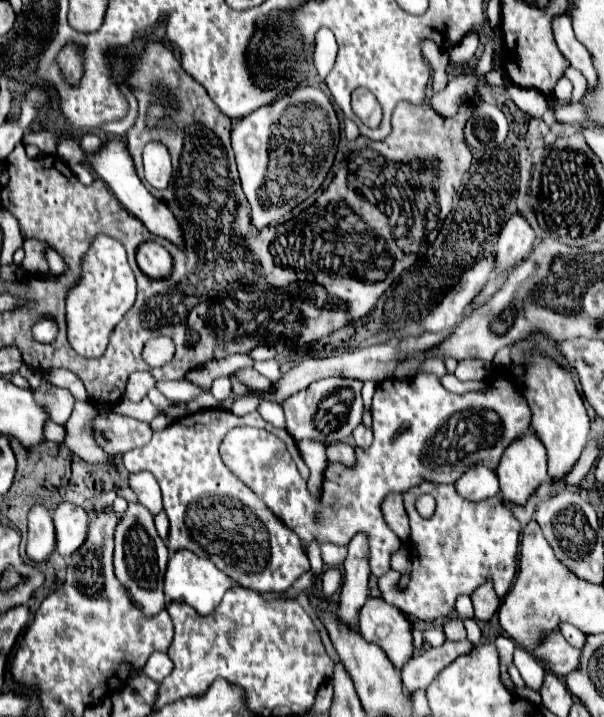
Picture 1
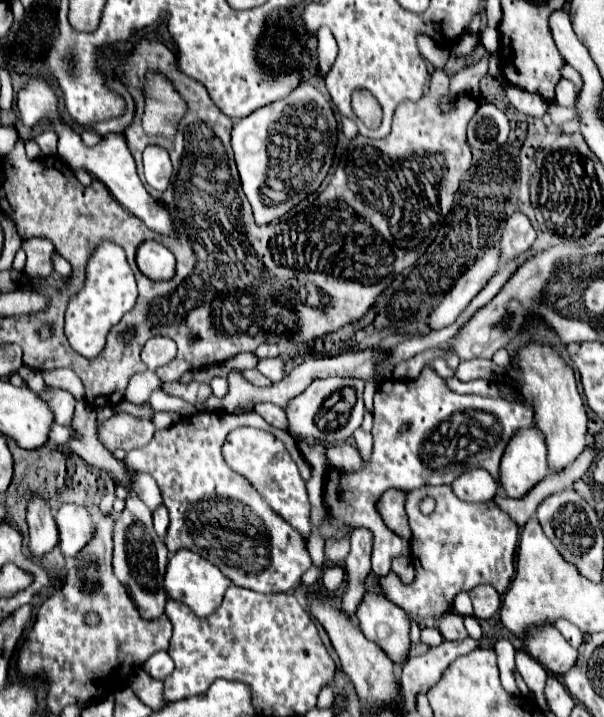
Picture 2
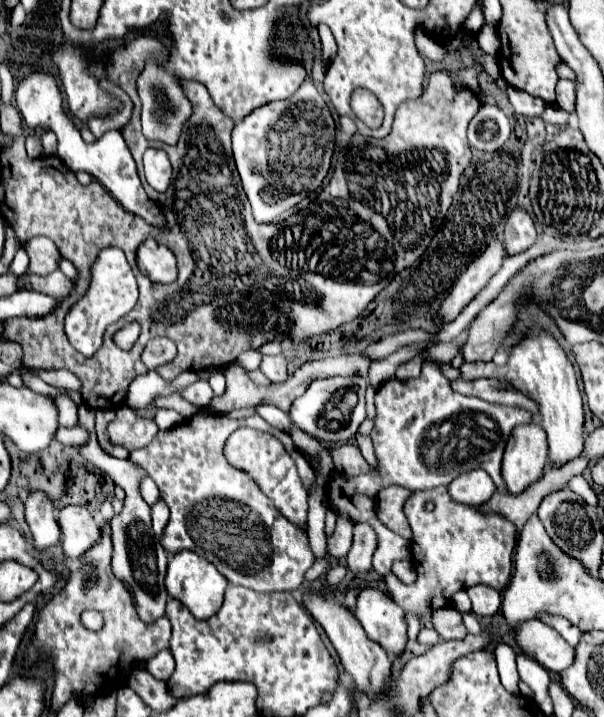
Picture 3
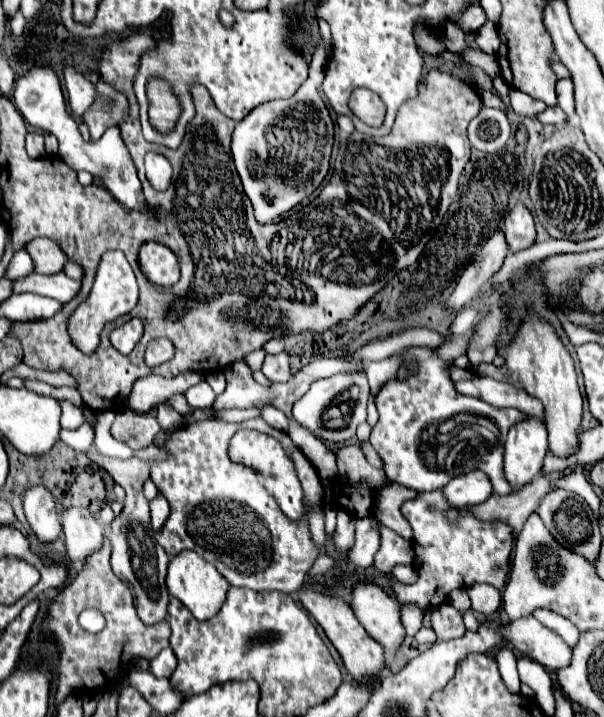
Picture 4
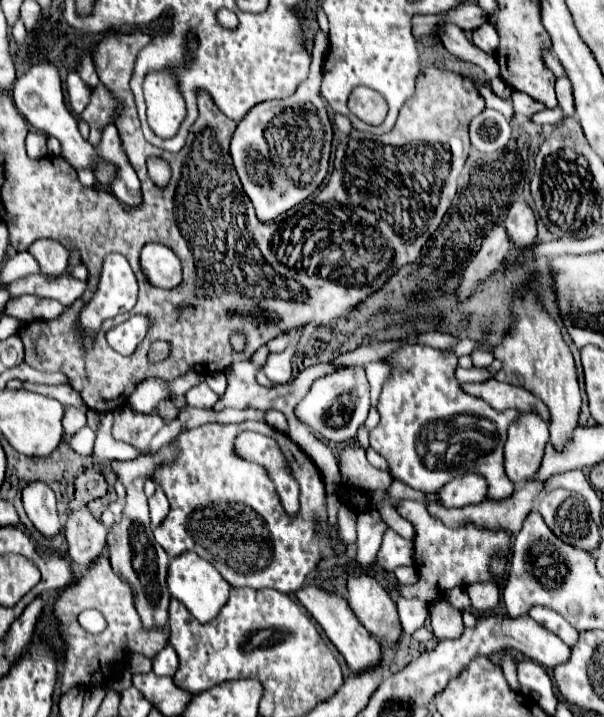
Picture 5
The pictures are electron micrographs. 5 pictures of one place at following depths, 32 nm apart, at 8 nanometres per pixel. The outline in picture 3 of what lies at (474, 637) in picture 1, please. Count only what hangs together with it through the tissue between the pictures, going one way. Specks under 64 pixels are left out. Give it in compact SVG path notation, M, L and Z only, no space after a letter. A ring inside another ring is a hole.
M473 612L462 614L464 625L470 634L478 635L481 632L481 625Z

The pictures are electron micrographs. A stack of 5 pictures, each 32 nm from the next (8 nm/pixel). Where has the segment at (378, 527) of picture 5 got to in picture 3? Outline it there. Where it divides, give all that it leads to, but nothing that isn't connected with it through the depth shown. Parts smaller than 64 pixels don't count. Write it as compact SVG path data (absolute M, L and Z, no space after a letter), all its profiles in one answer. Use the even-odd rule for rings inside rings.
M356 524L352 548L346 556L346 564L348 564L348 570L352 572L352 578L356 578L358 574L364 574L372 568L374 550L376 550L374 530L368 524Z

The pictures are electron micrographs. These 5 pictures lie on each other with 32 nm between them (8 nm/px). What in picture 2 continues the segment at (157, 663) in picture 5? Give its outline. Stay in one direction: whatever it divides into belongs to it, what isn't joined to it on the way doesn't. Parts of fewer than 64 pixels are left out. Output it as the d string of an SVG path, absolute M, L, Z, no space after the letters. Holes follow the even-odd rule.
M156 652L148 658L148 662L144 664L144 672L148 672L154 680L164 680L166 676L170 676L174 670L174 662L168 656L168 652Z

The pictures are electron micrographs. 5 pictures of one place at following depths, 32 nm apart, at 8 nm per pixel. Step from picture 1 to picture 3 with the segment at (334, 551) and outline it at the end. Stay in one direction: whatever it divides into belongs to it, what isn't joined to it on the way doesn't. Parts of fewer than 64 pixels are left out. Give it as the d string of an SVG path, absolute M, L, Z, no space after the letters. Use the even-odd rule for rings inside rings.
M338 520L336 532L328 538L328 558L344 560L352 544L352 530L348 520Z

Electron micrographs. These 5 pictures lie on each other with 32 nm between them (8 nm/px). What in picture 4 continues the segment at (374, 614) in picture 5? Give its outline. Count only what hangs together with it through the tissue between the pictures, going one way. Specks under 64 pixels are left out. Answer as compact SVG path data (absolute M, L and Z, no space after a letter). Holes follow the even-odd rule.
M362 582L352 590L352 610L370 638L384 650L398 650L406 630L400 620L400 604L374 584Z

